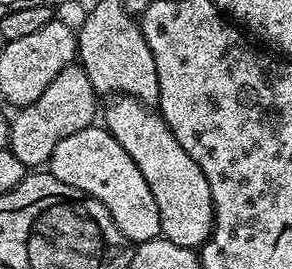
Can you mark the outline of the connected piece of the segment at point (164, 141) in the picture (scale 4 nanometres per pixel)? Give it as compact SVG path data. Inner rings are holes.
M116 96L108 104L111 105L104 112L102 109L101 112L102 123L107 131L113 134L113 138L117 138L117 142L121 142L121 146L125 146L125 154L129 154L129 158L133 158L133 162L137 162L137 170L141 170L141 178L145 178L145 182L149 182L149 190L153 190L153 198L157 201L157 214L161 214L162 239L173 242L182 248L202 249L204 242L210 238L211 231L215 225L215 207L213 206L213 194L209 190L209 182L205 182L205 174L201 170L201 166L197 166L197 162L193 162L193 158L189 158L189 154L185 154L185 149L181 147L181 142L177 142L177 138L173 138L173 130L169 130L169 126L154 107L143 104L131 96Z

